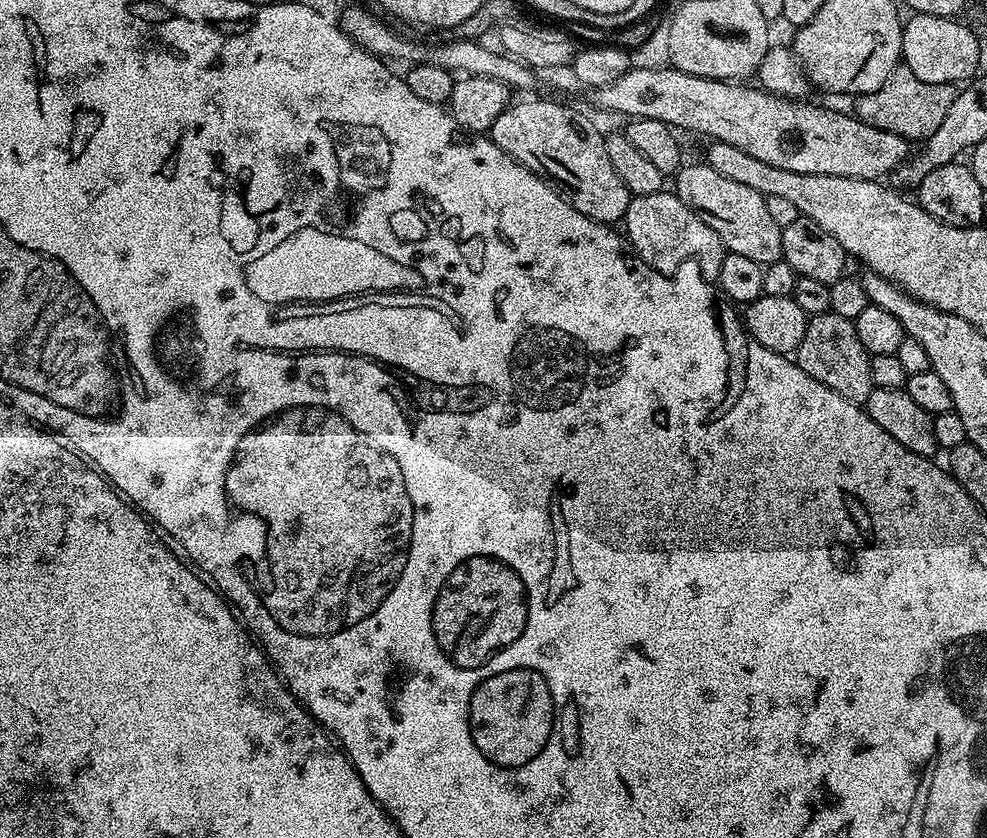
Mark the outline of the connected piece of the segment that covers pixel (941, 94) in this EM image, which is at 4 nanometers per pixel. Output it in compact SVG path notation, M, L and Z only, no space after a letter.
M898 66L878 90L855 97L854 115L878 130L898 134L906 141L923 142L930 134L934 134L934 130L938 130L938 126L942 126L942 122L946 122L946 114L956 93L957 89L951 84L922 82L922 78L914 78L914 70Z

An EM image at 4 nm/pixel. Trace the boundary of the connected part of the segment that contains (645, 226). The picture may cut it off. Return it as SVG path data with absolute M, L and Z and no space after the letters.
M665 190L645 196L632 196L622 224L623 227L628 227L626 239L629 245L654 270L671 274L678 266L682 266L682 262L692 260L698 266L702 278L709 282L719 281L725 246L718 234L714 234L707 219L683 204L675 191Z

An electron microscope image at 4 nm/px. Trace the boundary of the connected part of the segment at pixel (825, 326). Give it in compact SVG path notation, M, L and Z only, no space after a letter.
M830 310L821 316L811 317L806 326L806 334L802 334L802 342L796 347L794 359L799 368L810 374L810 378L822 382L822 386L830 386L834 394L842 394L842 398L855 404L867 405L874 387L870 378L872 357L862 346L853 321Z

